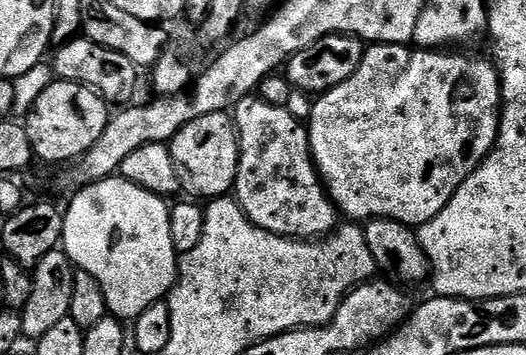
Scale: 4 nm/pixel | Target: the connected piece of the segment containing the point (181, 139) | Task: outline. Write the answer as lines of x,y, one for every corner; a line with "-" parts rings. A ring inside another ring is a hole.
211,112
191,120
168,143
182,191
193,200
224,198
236,187
239,168
237,129
228,113

